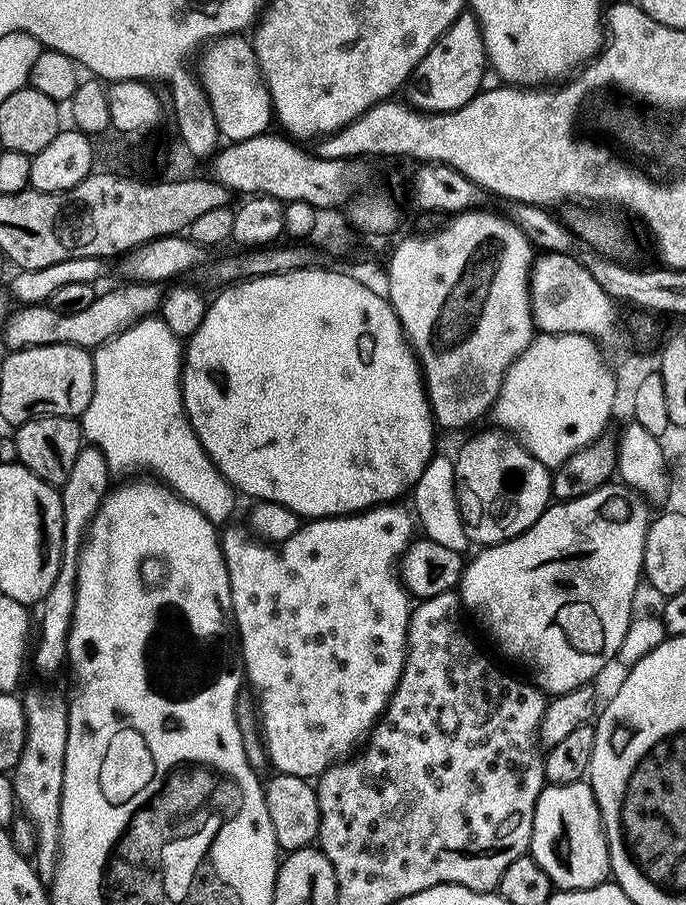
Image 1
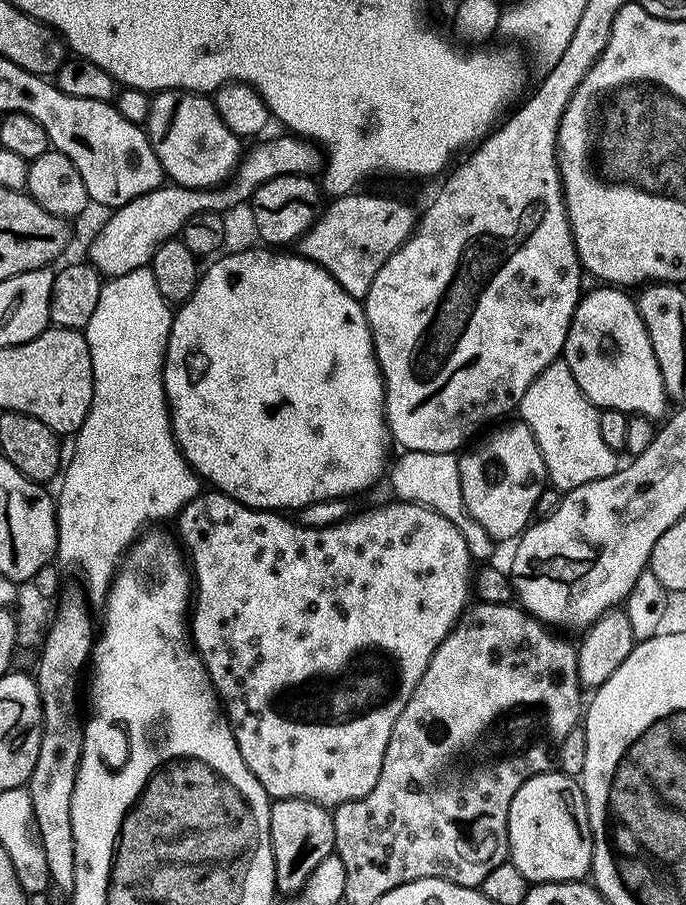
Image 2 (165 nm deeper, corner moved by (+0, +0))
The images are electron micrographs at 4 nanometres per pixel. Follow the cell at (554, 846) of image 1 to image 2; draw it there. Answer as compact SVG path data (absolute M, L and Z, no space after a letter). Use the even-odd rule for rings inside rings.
M553 770L522 782L510 802L508 850L511 864L532 884L583 881L592 870L592 823L581 781Z

